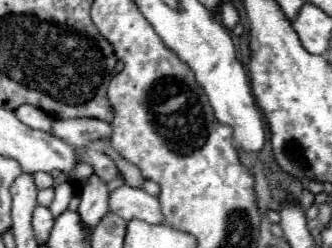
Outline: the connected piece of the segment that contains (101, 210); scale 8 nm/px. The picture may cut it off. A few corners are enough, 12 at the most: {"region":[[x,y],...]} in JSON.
{"region":[[91,176],[77,214],[87,230],[109,212],[107,184]]}

